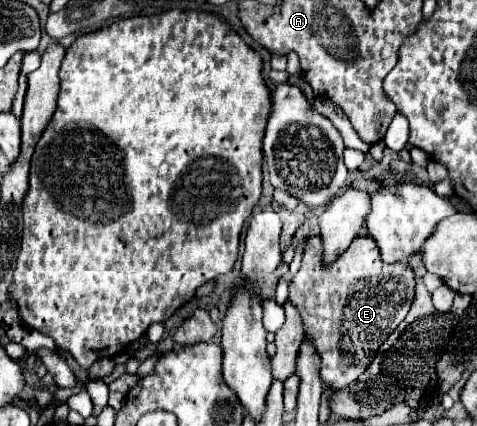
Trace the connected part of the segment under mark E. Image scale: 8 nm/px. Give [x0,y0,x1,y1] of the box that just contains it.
[288,236,416,390]

